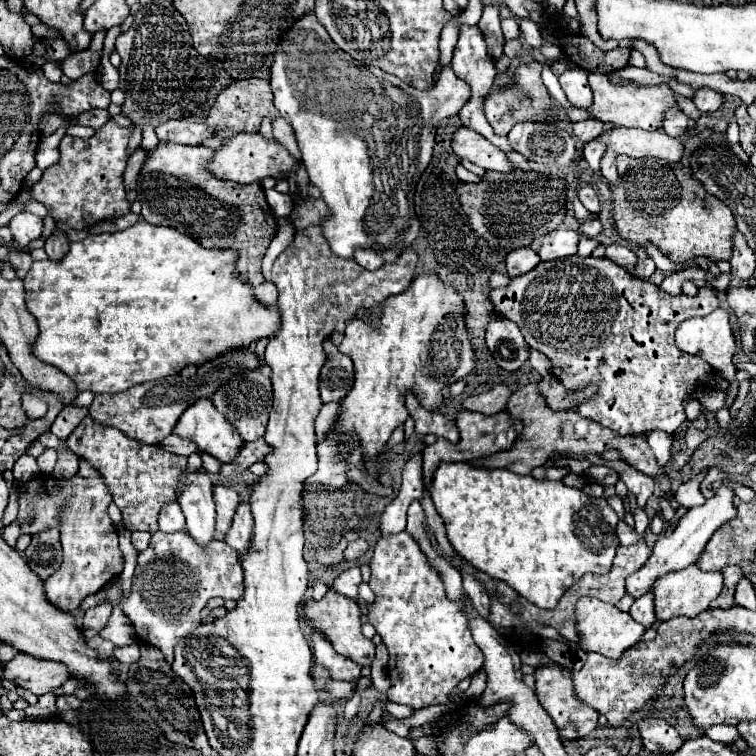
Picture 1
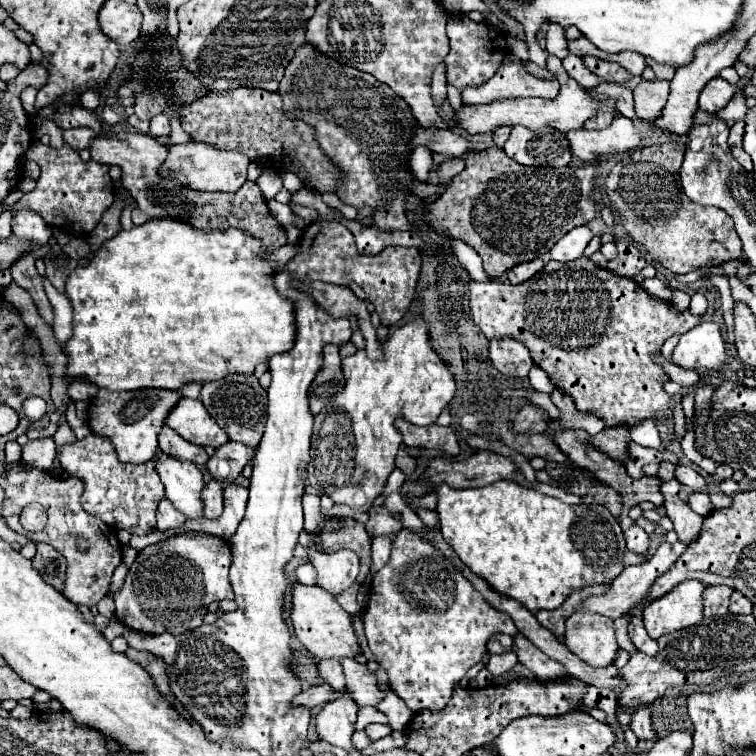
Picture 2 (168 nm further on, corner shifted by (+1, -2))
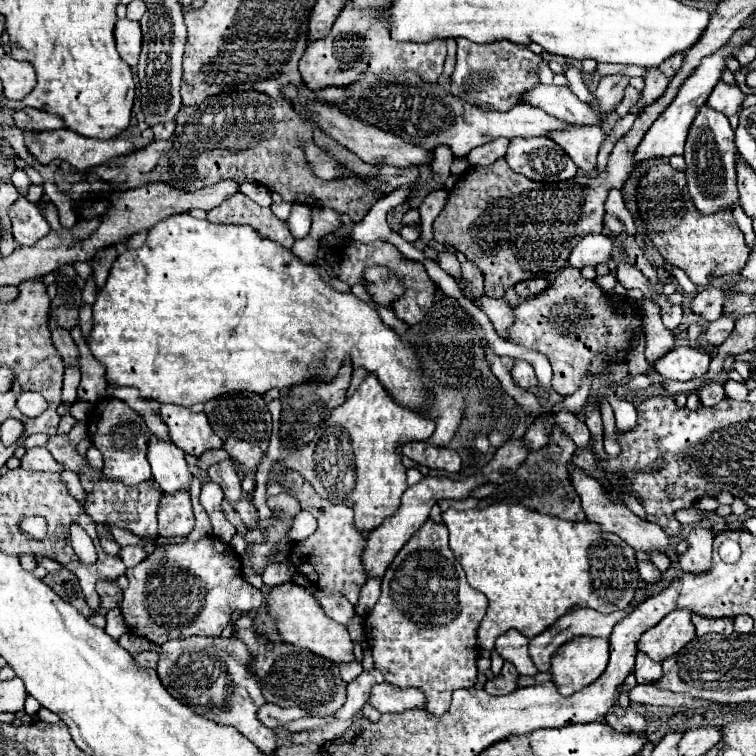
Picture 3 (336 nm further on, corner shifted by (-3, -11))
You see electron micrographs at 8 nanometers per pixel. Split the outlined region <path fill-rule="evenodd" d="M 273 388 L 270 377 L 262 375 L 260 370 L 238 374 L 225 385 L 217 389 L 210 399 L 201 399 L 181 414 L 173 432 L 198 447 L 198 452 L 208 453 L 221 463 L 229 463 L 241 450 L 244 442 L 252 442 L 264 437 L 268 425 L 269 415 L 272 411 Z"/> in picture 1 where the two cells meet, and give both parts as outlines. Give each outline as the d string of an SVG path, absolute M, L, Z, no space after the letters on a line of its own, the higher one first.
M260 370L238 374L220 389L217 389L217 392L210 398L217 411L220 411L225 420L237 429L243 442L252 442L264 437L273 403L270 377L262 375Z
M201 399L196 401L193 405L181 414L173 432L183 437L192 443L195 443L198 447L198 452L208 453L217 458L221 463L229 463L233 461L234 457L241 450L244 444L241 435L237 432L234 425L230 425L229 421L225 420L225 417L221 415L220 411L217 411L215 405L210 399Z

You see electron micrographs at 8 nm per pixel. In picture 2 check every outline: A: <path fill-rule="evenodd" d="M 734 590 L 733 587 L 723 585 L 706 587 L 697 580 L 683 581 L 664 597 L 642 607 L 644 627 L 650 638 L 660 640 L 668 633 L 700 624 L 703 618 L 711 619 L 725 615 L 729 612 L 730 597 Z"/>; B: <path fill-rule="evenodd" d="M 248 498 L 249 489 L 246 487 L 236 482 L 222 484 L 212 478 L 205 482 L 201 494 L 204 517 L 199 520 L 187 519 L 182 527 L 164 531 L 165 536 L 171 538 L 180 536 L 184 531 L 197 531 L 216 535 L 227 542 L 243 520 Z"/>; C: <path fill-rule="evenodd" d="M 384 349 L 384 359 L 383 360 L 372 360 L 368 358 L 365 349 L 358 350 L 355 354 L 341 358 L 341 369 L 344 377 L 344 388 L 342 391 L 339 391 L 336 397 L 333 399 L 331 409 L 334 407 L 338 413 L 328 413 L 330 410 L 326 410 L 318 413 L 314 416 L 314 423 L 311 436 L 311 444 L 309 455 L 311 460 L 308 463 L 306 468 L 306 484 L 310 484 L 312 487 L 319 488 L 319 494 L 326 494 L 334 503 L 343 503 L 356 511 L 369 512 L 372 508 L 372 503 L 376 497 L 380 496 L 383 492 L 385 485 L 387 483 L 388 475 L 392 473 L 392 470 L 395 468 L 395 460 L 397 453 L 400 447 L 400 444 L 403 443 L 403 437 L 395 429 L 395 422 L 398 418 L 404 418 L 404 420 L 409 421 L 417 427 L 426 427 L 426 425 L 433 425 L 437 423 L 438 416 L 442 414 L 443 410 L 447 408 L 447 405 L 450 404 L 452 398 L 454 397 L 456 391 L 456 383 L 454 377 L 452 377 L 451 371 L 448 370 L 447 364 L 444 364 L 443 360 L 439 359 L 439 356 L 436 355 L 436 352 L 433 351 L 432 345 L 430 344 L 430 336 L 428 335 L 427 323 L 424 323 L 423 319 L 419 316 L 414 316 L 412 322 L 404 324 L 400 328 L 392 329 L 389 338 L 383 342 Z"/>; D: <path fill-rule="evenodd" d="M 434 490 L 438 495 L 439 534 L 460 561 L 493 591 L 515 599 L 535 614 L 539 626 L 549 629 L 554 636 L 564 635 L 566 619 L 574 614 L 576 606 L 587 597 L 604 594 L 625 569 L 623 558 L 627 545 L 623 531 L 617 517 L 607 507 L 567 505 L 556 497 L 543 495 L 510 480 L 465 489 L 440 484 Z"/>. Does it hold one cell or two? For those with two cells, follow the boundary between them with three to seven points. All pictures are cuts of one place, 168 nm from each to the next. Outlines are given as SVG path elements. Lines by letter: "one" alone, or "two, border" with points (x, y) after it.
A: two, border (706, 587), (702, 594), (702, 613), (704, 617)
B: two, border (224, 484), (221, 513), (216, 518), (204, 517)
C: one
D: two, border (609, 584), (594, 583), (575, 589), (556, 608), (551, 610), (541, 609), (536, 615)

